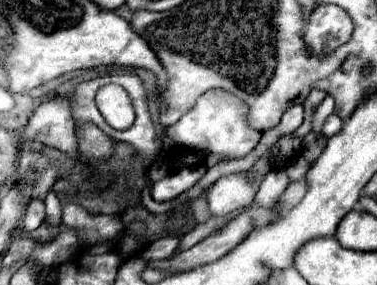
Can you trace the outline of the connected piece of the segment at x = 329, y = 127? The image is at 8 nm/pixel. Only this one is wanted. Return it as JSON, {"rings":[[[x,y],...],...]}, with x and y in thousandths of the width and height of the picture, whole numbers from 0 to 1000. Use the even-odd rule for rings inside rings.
{"rings":[[[883,396],[883,404],[867,411],[867,425],[857,432],[857,474],[862,474],[862,481],[883,481],[899,453],[905,453],[905,418]]]}

